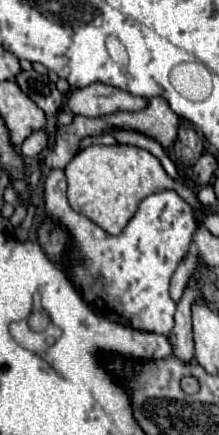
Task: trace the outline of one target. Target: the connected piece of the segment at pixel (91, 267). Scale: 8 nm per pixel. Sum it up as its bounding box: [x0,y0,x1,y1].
[45,170,197,336]

